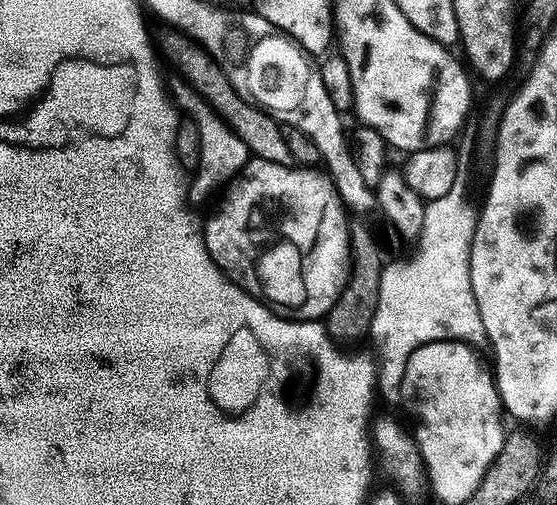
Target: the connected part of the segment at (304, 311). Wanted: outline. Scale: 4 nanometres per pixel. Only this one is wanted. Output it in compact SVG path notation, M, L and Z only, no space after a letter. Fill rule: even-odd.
M249 159L231 181L220 209L203 225L204 241L224 275L272 309L275 316L319 321L327 317L348 281L350 220L344 217L346 205L335 190L312 192L311 182L291 171L296 170L287 164Z

